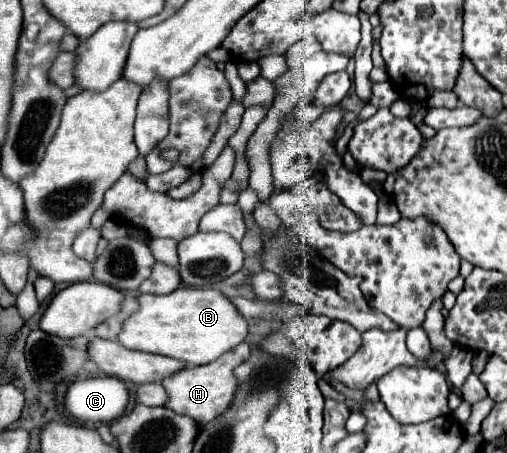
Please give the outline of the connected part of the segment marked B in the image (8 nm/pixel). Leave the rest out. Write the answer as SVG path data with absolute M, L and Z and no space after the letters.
M178 288L166 296L140 294L138 304L138 312L124 320L118 342L130 350L170 356L190 366L212 362L222 356L222 352L238 346L248 332L246 320L220 290Z

